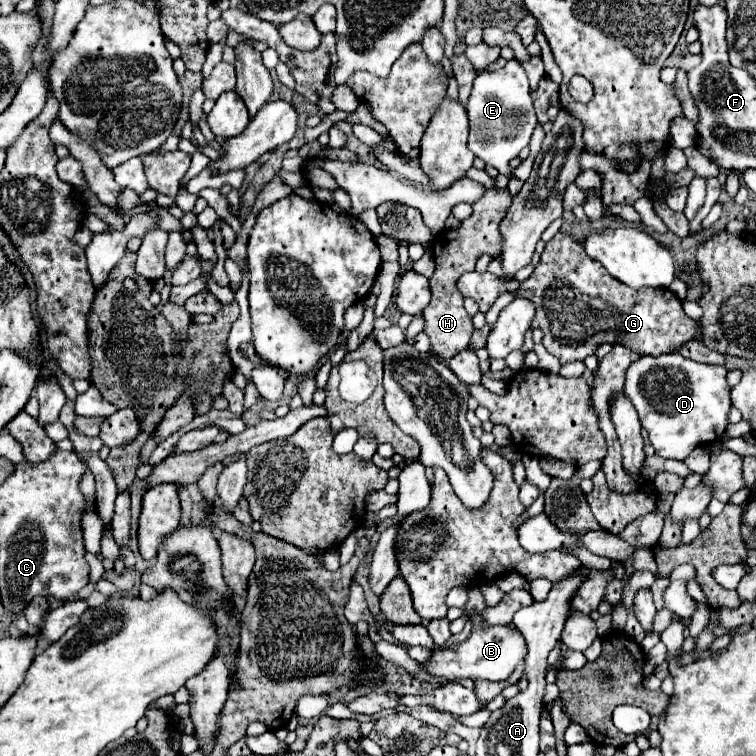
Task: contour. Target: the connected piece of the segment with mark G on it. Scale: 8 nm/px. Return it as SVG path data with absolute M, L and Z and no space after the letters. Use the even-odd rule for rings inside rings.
M562 232L546 244L542 260L528 280L504 282L490 272L470 272L460 276L458 288L464 296L478 302L480 312L488 312L496 298L504 292L530 300L536 306L536 316L530 328L540 328L544 332L542 344L560 360L560 364L584 360L604 342L624 344L642 356L660 356L674 352L684 342L692 340L696 332L696 322L684 314L682 302L668 288L628 288L620 280L612 278L600 262L586 256L582 240ZM578 292L590 298L602 298L604 302L576 302Z

